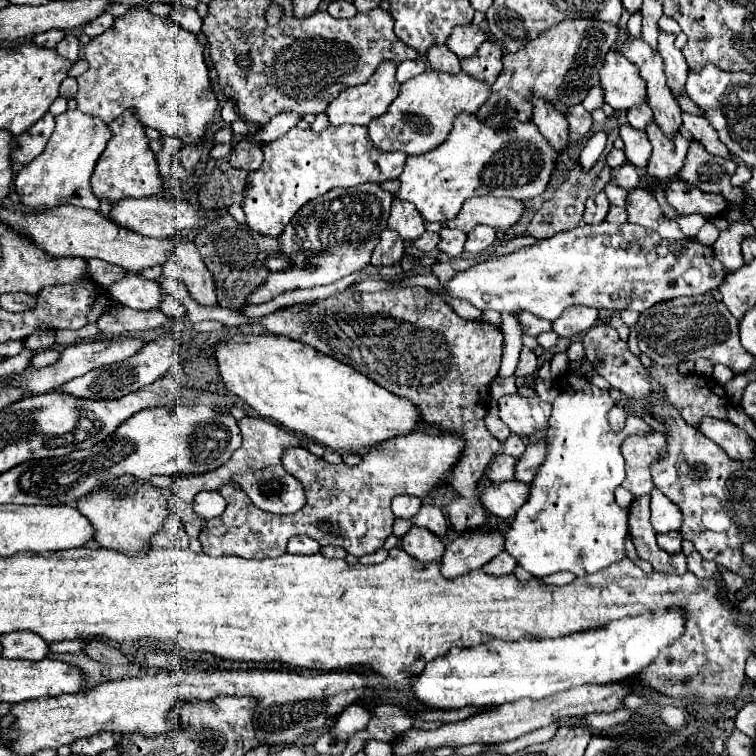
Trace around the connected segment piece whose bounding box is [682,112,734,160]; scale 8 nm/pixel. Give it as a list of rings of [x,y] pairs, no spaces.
[[[682,112],[682,128],[692,134],[694,140],[698,140],[710,154],[720,156],[724,160],[734,160],[734,156],[728,152],[728,148],[718,140],[716,130],[708,124],[706,118],[694,116],[690,112]]]

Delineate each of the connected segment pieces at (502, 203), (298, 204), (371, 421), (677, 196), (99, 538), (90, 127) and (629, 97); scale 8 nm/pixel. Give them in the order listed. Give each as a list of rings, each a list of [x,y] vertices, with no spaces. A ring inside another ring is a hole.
[[[480,196],[468,198],[464,202],[460,214],[446,222],[448,228],[458,228],[462,232],[470,232],[476,224],[486,224],[492,228],[508,230],[518,218],[524,214],[524,204],[512,198],[496,198],[496,196]]]
[[[328,126],[322,132],[292,128],[276,142],[262,146],[264,162],[248,174],[248,190],[244,190],[242,210],[246,224],[268,236],[280,236],[292,216],[312,198],[326,194],[332,188],[356,186],[362,182],[394,180],[404,170],[406,154],[384,152],[372,146],[366,126]]]
[[[234,334],[216,344],[214,356],[224,388],[230,394],[242,398],[262,418],[274,418],[280,426],[292,432],[300,432],[316,440],[318,444],[332,448],[334,452],[364,454],[376,442],[384,442],[398,434],[410,434],[420,424],[418,410],[408,402],[408,398],[390,394],[388,390],[380,388],[354,368],[288,336]]]
[[[672,178],[672,182],[668,182],[666,200],[680,216],[704,214],[706,218],[714,218],[728,206],[720,194],[706,194],[678,178]]]
[[[126,474],[124,478],[112,482],[112,486],[108,486],[108,490],[98,490],[92,496],[88,494],[88,498],[80,498],[80,502],[74,502],[74,506],[90,520],[90,524],[94,528],[94,540],[102,548],[136,554],[136,552],[148,548],[152,534],[156,534],[162,528],[162,522],[170,514],[166,510],[166,502],[172,494],[168,488],[154,488],[150,482],[144,482],[134,494],[122,494],[122,490],[130,488],[132,484],[134,484],[134,478],[128,478],[128,474]]]
[[[66,110],[54,118],[56,128],[44,148],[44,152],[34,158],[28,166],[24,166],[14,184],[22,202],[34,210],[54,208],[58,204],[72,204],[82,208],[98,210],[100,202],[90,186],[90,176],[94,172],[96,160],[104,152],[110,140],[110,128],[106,122],[92,114],[84,114],[80,110]]]
[[[610,50],[604,58],[600,86],[604,90],[604,100],[614,110],[630,110],[646,102],[646,82],[640,78],[636,66],[616,50]]]

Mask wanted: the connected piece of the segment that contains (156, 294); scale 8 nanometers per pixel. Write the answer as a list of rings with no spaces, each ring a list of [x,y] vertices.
[[[126,272],[108,288],[110,296],[132,310],[156,310],[160,304],[160,284],[146,280],[140,272]]]

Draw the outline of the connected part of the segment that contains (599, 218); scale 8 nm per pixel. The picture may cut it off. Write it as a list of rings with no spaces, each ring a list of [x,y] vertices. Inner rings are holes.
[[[604,192],[588,198],[586,202],[586,212],[584,212],[584,222],[586,224],[598,224],[598,222],[604,222],[606,214],[608,214],[608,208],[610,208],[610,202],[606,198]]]

